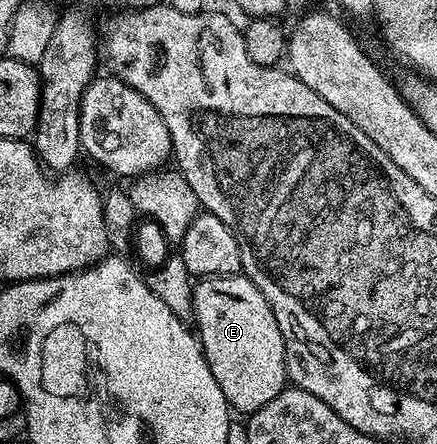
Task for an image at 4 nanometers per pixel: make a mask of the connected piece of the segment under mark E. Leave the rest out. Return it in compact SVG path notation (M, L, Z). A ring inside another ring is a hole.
M246 275L200 278L192 289L191 314L203 356L232 412L240 411L243 417L252 415L261 405L269 405L288 386L287 343L269 301L265 301L261 289Z

